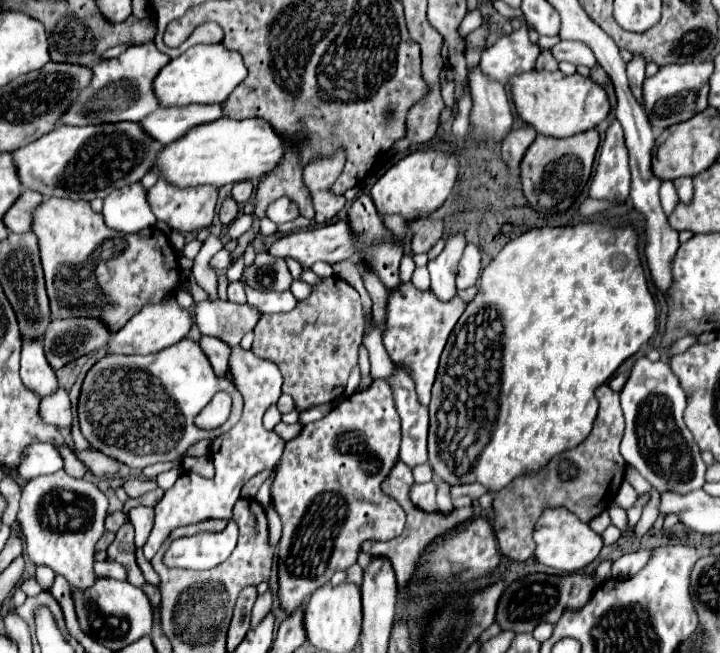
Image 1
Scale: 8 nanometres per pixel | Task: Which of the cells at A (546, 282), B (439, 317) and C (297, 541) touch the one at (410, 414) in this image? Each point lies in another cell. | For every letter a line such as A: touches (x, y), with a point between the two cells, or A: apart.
A: touches (427, 435)
B: touches (414, 384)
C: touches (397, 415)

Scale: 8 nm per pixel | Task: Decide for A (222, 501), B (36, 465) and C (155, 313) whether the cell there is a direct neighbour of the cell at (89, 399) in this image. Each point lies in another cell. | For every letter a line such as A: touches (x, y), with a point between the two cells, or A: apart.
A: touches (242, 407)
B: apart
C: touches (148, 353)

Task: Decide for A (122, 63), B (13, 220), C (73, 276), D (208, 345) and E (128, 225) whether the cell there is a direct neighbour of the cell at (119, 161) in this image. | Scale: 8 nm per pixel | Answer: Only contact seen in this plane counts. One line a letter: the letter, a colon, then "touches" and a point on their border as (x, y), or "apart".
A: touches (98, 123)
B: touches (35, 191)
C: touches (66, 197)
D: apart
E: touches (119, 188)

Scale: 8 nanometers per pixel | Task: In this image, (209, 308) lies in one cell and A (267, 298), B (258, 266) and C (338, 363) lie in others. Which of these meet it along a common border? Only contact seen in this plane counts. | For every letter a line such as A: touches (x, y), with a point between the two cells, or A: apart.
A: touches (254, 307)
B: apart
C: touches (258, 321)

